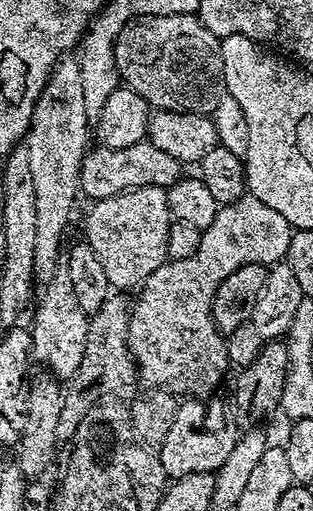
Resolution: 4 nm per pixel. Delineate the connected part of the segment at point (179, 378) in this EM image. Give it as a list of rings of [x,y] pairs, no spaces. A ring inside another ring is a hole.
[[[250,192],[241,195],[236,202],[232,202],[229,206],[220,206],[217,216],[213,216],[213,224],[209,224],[209,228],[205,228],[199,235],[199,243],[197,244],[197,252],[193,252],[193,256],[185,256],[184,258],[173,258],[161,264],[161,268],[157,268],[157,272],[153,272],[143,281],[143,285],[138,287],[139,294],[129,306],[127,316],[127,348],[131,351],[131,356],[137,371],[137,378],[140,383],[144,382],[144,387],[158,388],[170,392],[172,395],[187,394],[183,396],[211,396],[203,394],[211,394],[219,386],[219,381],[223,378],[223,369],[228,369],[227,353],[225,352],[225,338],[220,334],[219,329],[215,326],[215,321],[211,316],[211,305],[213,304],[213,296],[217,292],[217,288],[221,284],[221,280],[225,280],[225,276],[229,276],[229,272],[237,272],[237,268],[241,268],[244,262],[258,262],[268,268],[277,262],[284,261],[286,250],[289,248],[290,238],[293,233],[293,227],[289,224],[289,220],[285,220],[285,216],[281,216],[281,212],[269,208],[269,204],[265,204],[262,200],[257,200],[257,196],[253,196]]]

